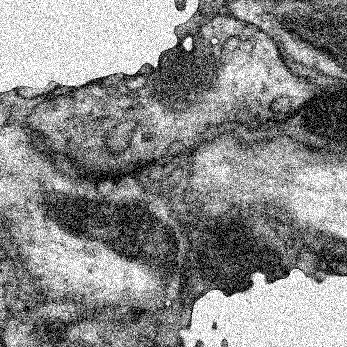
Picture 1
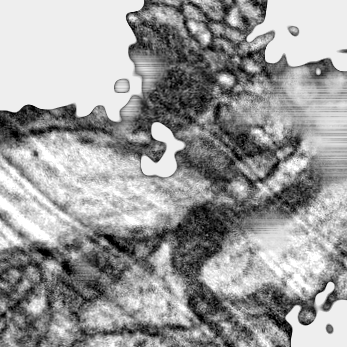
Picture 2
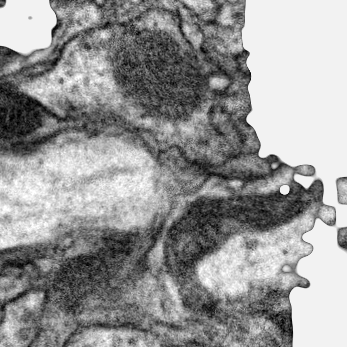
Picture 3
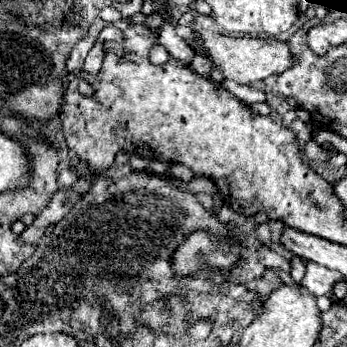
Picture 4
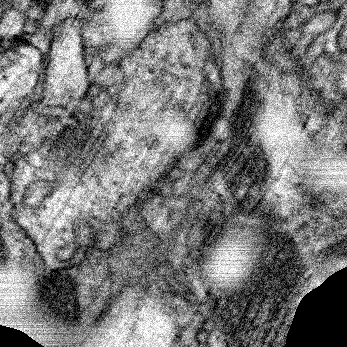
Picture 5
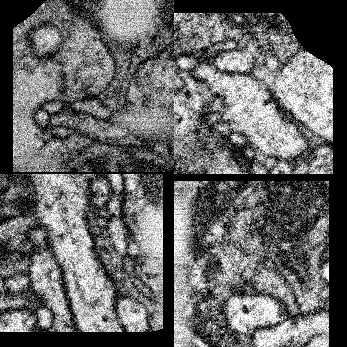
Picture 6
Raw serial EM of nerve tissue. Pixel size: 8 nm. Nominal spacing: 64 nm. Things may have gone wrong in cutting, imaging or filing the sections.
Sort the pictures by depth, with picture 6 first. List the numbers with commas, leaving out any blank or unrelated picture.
6, 4, 5, 1, 3, 2

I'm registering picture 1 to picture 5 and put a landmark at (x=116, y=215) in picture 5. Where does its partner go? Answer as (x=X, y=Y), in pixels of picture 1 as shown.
(x=228, y=130)

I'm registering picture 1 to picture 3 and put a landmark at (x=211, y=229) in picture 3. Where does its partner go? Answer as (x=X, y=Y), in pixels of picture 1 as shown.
(x=125, y=235)

